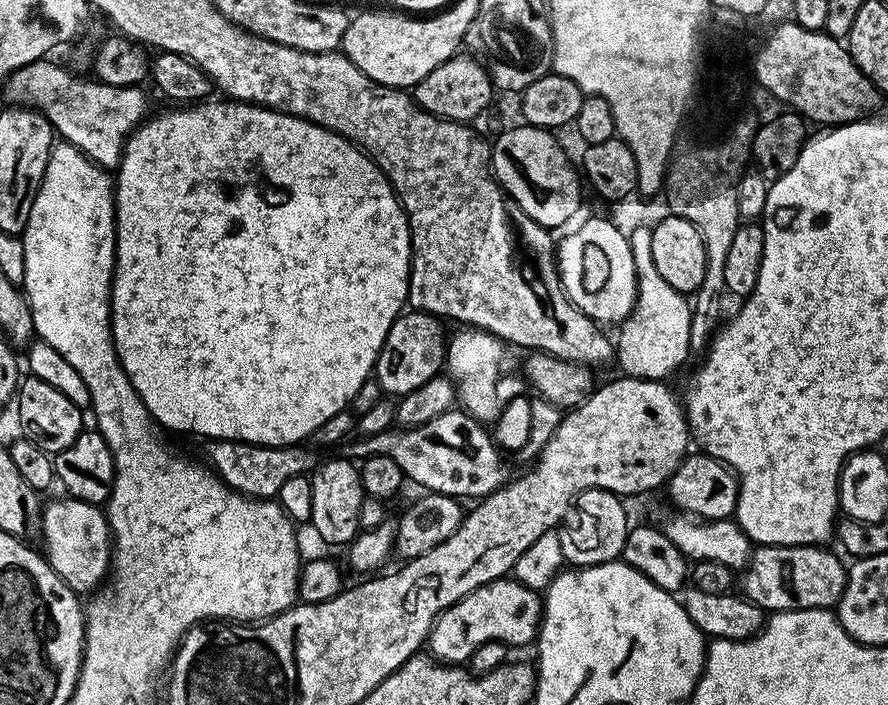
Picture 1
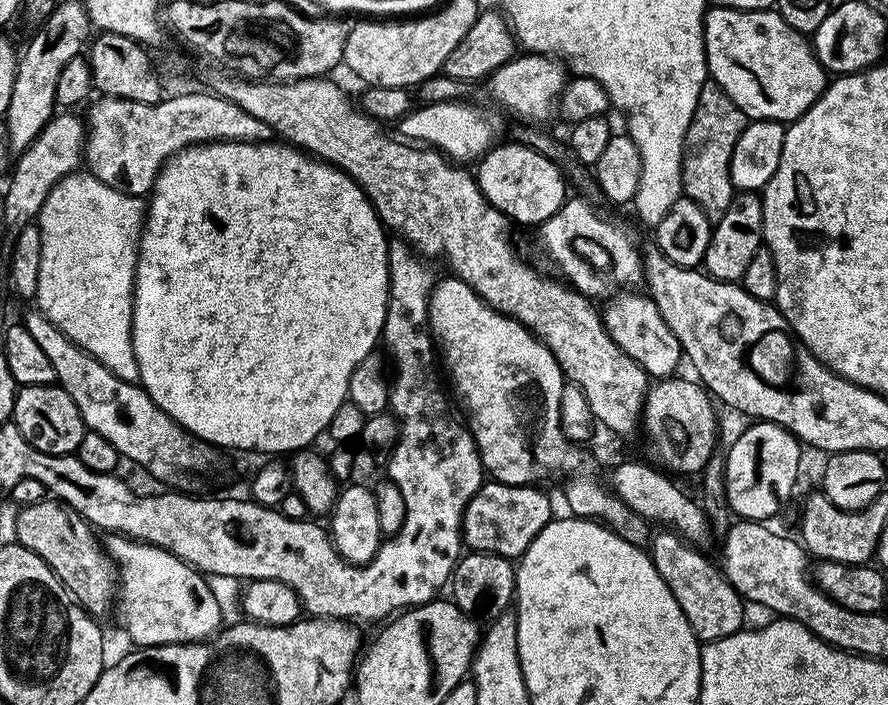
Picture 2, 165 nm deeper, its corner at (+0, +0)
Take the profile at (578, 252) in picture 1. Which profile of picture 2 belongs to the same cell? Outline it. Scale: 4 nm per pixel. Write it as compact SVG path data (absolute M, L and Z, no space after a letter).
M636 291L619 292L615 296L607 299L605 308L602 308L602 319L607 332L620 349L630 357L634 358L642 366L642 370L648 373L652 378L668 378L673 375L672 372L679 366L680 360L682 364L682 353L680 351L680 343L678 338L674 338L674 330L670 330L670 326L666 326L666 318L662 318L662 314L658 314L658 306L652 301L652 297L647 294L636 294Z

